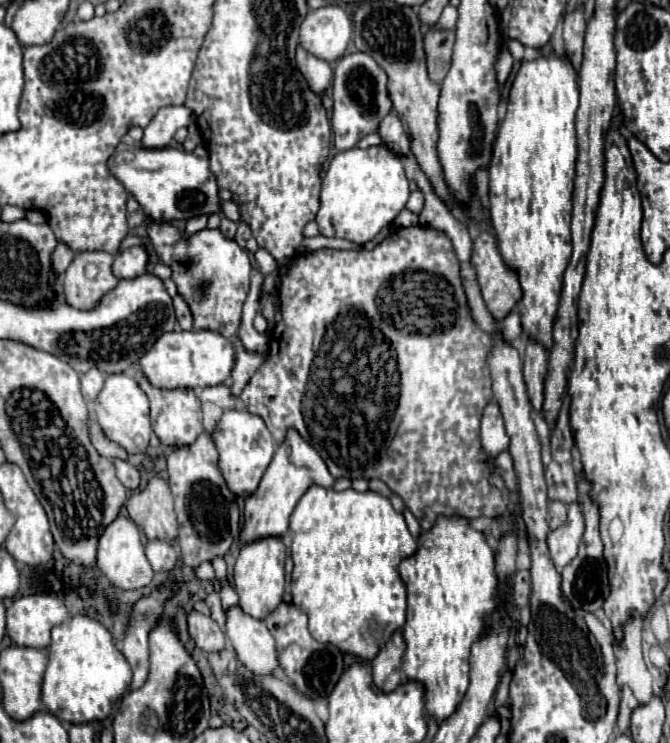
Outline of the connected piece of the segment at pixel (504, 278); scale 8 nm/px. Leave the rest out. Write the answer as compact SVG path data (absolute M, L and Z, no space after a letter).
M483 231L473 241L471 265L475 267L477 283L489 313L495 319L505 317L519 301L521 287L517 275L503 263L495 245L495 237L489 231Z

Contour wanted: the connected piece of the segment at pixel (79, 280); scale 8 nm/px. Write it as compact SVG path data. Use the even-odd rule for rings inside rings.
M85 251L77 253L73 263L67 267L63 275L63 291L65 299L71 307L81 311L91 311L99 305L99 299L117 287L119 279L111 271L113 257L103 251ZM97 263L99 275L95 279L85 277L85 265Z

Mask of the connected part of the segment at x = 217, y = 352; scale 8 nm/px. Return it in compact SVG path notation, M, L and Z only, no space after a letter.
M171 331L163 333L139 359L139 371L149 379L153 387L163 389L193 389L193 387L209 387L221 385L233 369L235 349L233 339L225 339L213 331Z

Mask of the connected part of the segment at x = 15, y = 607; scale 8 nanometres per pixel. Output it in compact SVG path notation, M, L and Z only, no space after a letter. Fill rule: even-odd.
M27 595L7 609L7 635L15 645L47 649L51 629L69 617L65 605L51 595Z

